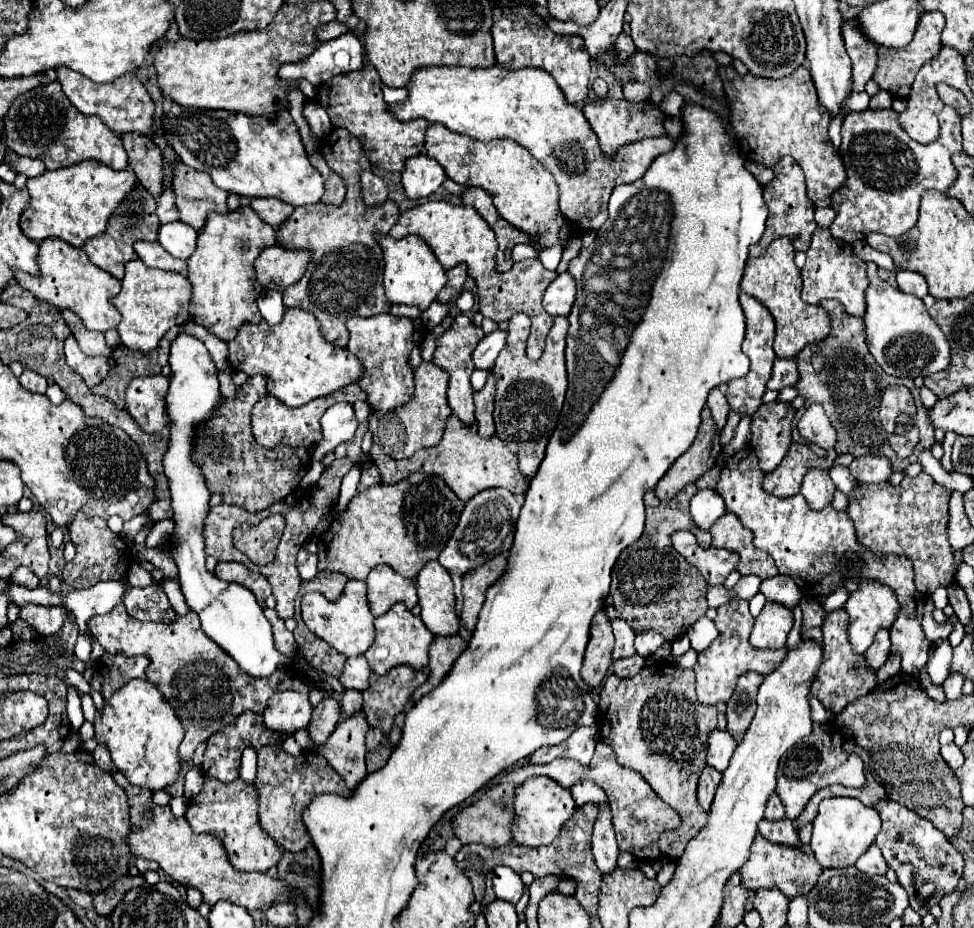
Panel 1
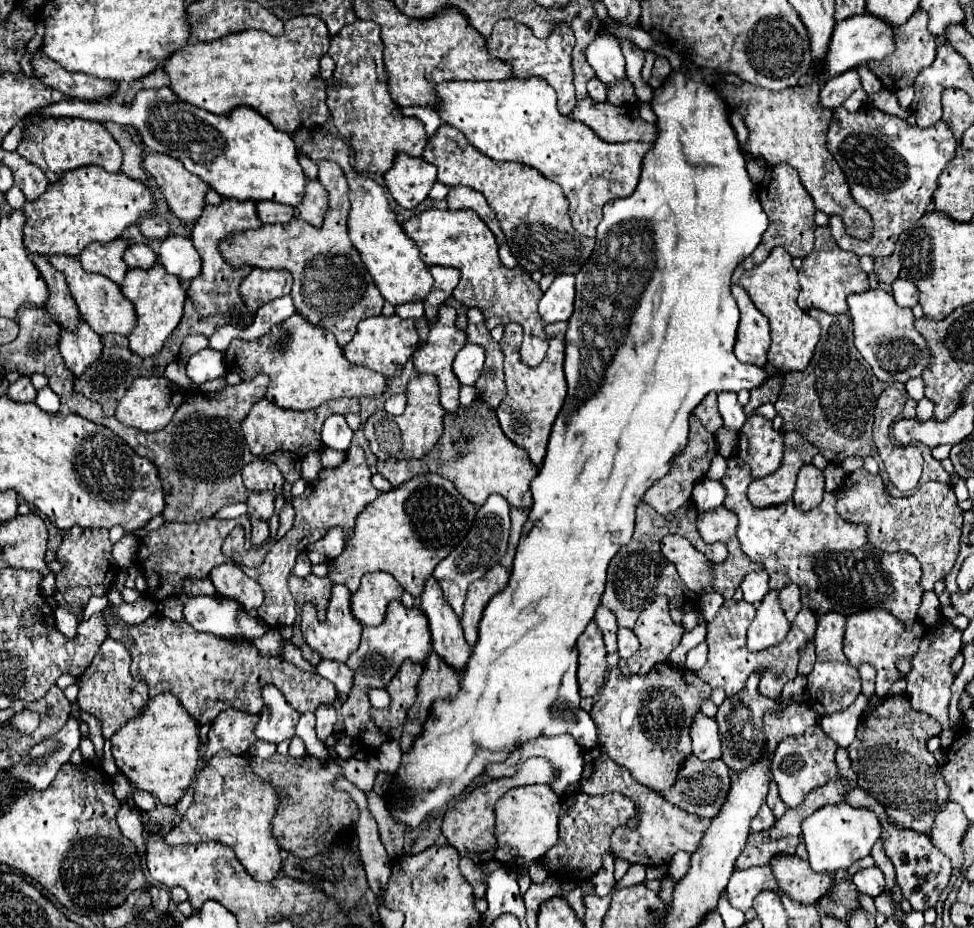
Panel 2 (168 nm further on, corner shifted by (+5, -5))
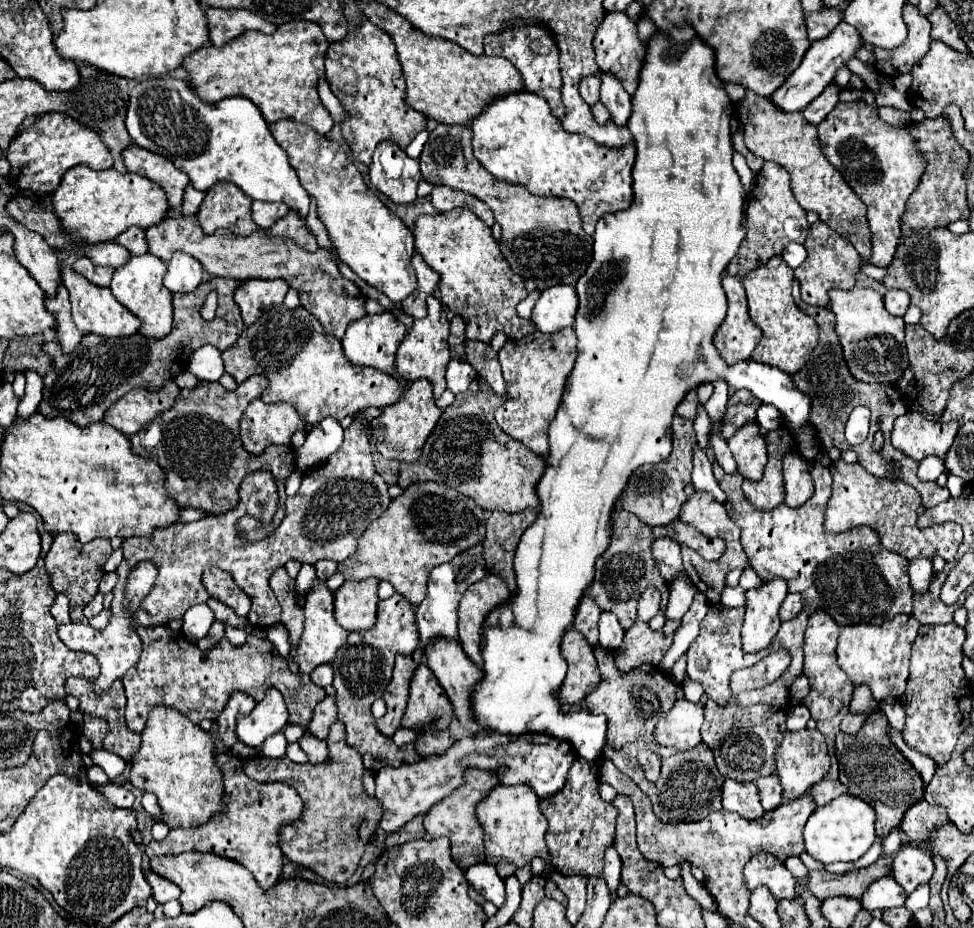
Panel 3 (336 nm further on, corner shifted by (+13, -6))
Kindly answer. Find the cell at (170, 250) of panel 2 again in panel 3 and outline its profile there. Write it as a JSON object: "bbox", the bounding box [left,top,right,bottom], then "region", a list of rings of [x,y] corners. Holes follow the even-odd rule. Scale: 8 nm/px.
{"bbox":[164,252,204,292],"region":[[[174,252],[168,262],[168,270],[164,276],[164,286],[170,292],[192,292],[204,280],[204,268],[190,254]]]}

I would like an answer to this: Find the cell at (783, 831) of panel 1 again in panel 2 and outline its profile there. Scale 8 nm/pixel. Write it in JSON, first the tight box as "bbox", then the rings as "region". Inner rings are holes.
{"bbox":[750,803,774,831],"region":[[[762,803],[762,807],[760,807],[760,811],[758,811],[758,815],[752,819],[752,823],[750,823],[750,829],[752,831],[764,831],[764,829],[768,829],[768,827],[772,827],[774,825],[774,815],[772,815],[772,811],[770,811],[770,807],[766,805],[766,803]]]}

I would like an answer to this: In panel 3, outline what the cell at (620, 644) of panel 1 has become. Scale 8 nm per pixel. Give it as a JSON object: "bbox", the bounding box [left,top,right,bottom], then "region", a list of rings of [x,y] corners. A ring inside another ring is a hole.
{"bbox":[574,596,602,646],"region":[[[584,596],[582,602],[578,604],[576,618],[574,618],[574,628],[580,630],[590,646],[598,644],[598,620],[600,620],[602,610],[596,606],[596,602],[590,596]]]}

